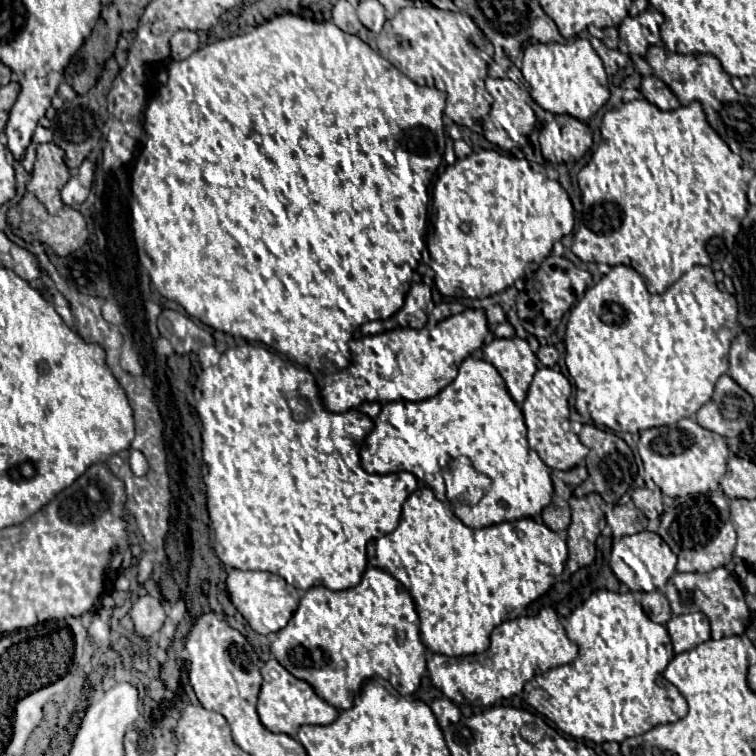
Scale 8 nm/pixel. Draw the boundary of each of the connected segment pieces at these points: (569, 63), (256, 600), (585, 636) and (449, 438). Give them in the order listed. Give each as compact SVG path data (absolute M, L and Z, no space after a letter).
M576 38L566 44L530 44L524 50L520 70L524 80L530 84L532 98L552 114L570 114L584 122L592 118L610 98L604 64L586 38Z
M230 570L226 578L226 592L232 604L236 606L236 610L240 610L240 614L246 618L250 628L258 634L276 634L278 630L282 630L300 602L300 592L294 586L286 584L286 580L282 580L280 576L262 570L254 572Z
M596 590L582 606L572 612L566 624L566 634L578 644L576 660L534 676L523 689L525 701L548 716L562 732L574 738L592 740L596 744L622 742L648 732L656 724L676 722L688 714L684 696L662 674L668 662L674 658L668 630L662 624L652 622L630 592L618 594L610 590Z
M466 358L460 364L458 376L450 382L442 392L434 398L422 402L386 402L382 404L380 414L374 420L374 430L366 436L364 446L360 450L362 468L370 474L390 474L390 472L412 472L418 480L424 480L438 500L446 500L442 496L442 464L450 460L450 456L470 456L476 470L490 476L492 486L490 492L476 505L458 504L458 518L470 528L484 528L500 522L512 522L520 518L530 518L540 514L550 502L554 494L550 468L540 460L540 456L530 450L526 440L526 424L520 406L512 400L506 390L506 384L498 370L484 360Z

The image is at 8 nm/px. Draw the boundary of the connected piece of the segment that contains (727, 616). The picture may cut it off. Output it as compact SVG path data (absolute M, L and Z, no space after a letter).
M716 568L706 574L680 574L676 572L668 584L664 586L664 594L672 606L674 614L688 614L688 612L704 612L712 624L712 638L724 638L734 634L744 634L746 624L750 620L750 610L744 600L744 590L740 582L726 570Z

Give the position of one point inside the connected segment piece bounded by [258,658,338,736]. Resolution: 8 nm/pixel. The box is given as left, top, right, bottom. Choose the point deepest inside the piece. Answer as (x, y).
(285, 703)

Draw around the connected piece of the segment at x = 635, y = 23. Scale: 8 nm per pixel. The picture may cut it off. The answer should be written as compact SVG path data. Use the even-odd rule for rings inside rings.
M647 9L636 17L628 16L628 18L624 18L624 22L618 26L620 38L626 42L628 50L632 54L638 54L638 56L644 56L648 46L661 43L659 29L656 32L654 28L659 28L659 26L651 9ZM647 26L651 27L651 29L646 28Z

